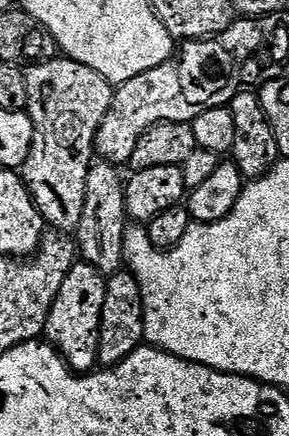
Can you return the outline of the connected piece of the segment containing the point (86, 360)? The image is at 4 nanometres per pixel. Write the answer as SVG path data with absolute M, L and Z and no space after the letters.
M82 260L74 262L71 272L67 272L67 280L63 280L63 288L59 288L59 296L55 296L55 304L51 304L51 312L47 316L44 341L60 354L61 359L75 374L88 374L96 371L99 366L97 349L101 335L105 280L105 275L97 271L91 264Z

